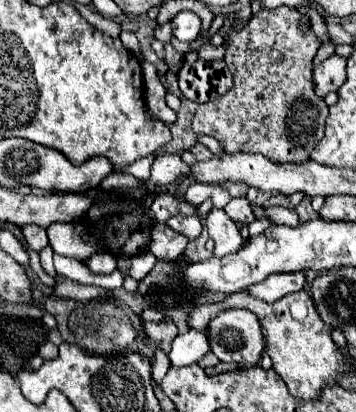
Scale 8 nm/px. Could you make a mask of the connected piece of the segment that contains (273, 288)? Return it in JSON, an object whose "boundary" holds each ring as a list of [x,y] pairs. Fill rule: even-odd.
{"boundary":[[[288,272],[288,274],[268,276],[262,284],[252,284],[244,292],[248,292],[254,298],[262,298],[264,302],[274,302],[290,292],[302,290],[304,284],[306,284],[304,272]]]}

